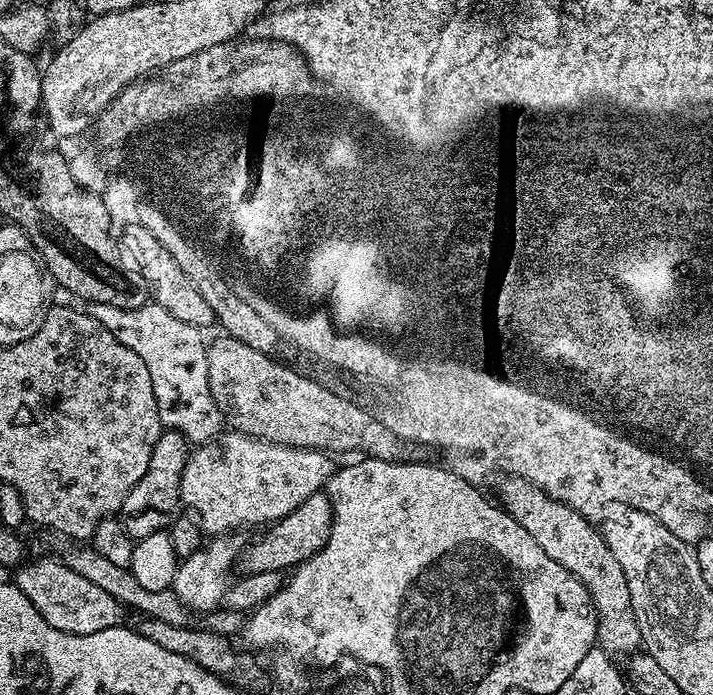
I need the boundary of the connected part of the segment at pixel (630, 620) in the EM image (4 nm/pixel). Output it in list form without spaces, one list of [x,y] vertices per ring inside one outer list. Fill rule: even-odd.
[[[505,475],[500,484],[500,500],[504,511],[514,517],[570,574],[574,574],[586,586],[592,604],[596,608],[596,644],[609,654],[617,654],[625,648],[628,654],[635,653],[641,647],[640,627],[630,602],[630,586],[626,586],[626,574],[622,574],[622,566],[618,566],[618,558],[610,554],[610,546],[606,546],[603,531],[592,525],[593,521],[578,510],[555,500],[544,492],[537,484],[521,476]]]

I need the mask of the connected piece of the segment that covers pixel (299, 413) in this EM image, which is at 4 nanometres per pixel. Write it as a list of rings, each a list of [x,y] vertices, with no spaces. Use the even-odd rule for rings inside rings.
[[[220,334],[207,345],[207,368],[209,388],[213,400],[220,407],[227,425],[240,433],[268,440],[272,444],[290,445],[292,448],[308,448],[329,454],[361,450],[360,454],[378,461],[398,461],[400,463],[425,463],[430,448],[412,440],[404,440],[394,434],[383,419],[372,416],[366,409],[350,399],[334,392],[322,383],[296,372],[278,362],[277,357],[262,354],[244,340]]]

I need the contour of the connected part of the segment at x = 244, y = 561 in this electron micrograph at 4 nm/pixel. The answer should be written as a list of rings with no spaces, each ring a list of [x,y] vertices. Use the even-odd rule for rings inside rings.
[[[325,491],[315,492],[281,520],[275,521],[260,539],[241,549],[238,568],[243,575],[260,572],[284,572],[295,569],[324,548],[332,530],[332,501]]]

